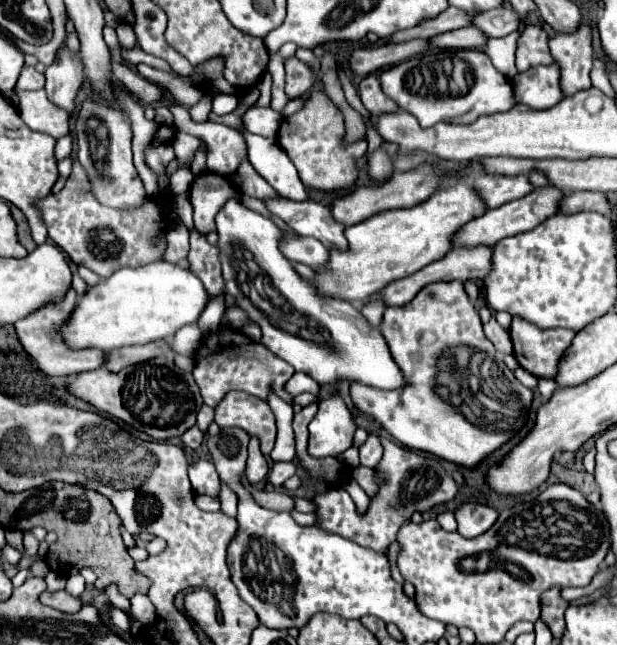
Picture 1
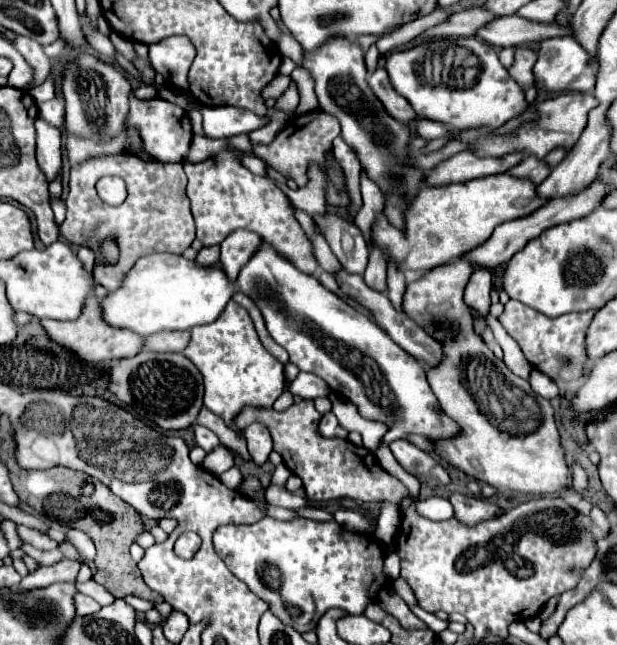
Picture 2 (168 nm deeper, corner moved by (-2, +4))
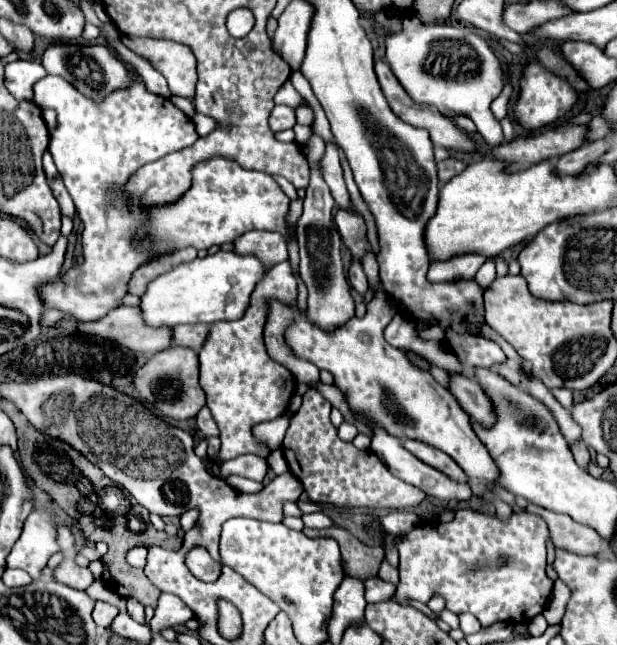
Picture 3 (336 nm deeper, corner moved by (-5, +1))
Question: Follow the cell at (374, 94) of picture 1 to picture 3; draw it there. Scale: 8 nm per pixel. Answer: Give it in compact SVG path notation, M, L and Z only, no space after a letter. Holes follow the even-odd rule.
M376 60L374 70L376 70L378 82L380 82L380 86L382 86L382 92L384 92L386 100L388 100L392 112L394 112L400 120L404 120L406 124L418 126L418 128L426 128L428 134L430 134L430 140L432 140L436 146L442 146L442 148L454 148L454 150L464 150L464 152L474 150L474 142L470 140L470 136L464 134L450 118L444 118L444 116L442 116L436 108L432 108L432 106L424 106L424 104L420 106L420 104L412 102L412 98L410 98L410 96L406 94L406 90L400 86L400 82L396 80L396 76L392 74L390 66L388 66L384 60Z

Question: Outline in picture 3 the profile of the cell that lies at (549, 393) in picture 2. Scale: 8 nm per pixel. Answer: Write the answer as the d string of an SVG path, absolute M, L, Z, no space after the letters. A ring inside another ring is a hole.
M554 388L552 394L564 408L572 408L572 390L568 390L568 388Z

